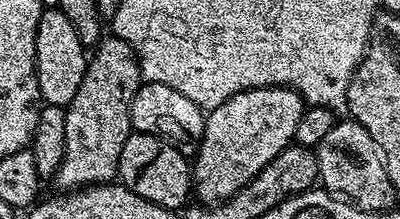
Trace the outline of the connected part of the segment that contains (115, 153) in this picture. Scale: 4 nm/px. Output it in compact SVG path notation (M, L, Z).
M102 36L88 58L83 83L79 83L75 99L64 106L67 143L63 163L55 178L58 190L72 191L84 189L86 185L103 185L117 177L119 155L123 155L123 143L127 143L131 132L131 103L142 83L141 68L131 46L118 37Z

